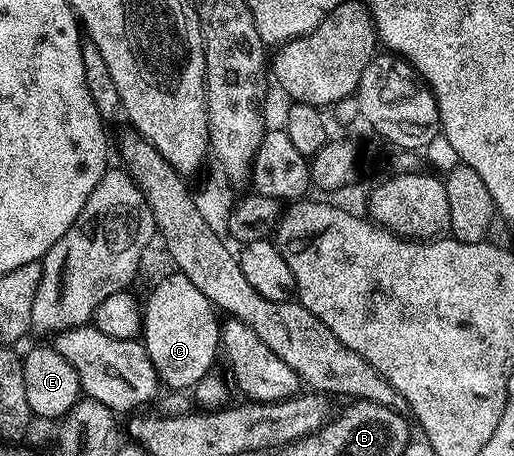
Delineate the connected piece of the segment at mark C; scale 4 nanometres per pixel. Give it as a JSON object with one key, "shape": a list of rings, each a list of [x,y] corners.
{"shape":[[[171,271],[171,273],[167,274],[166,277],[163,278],[162,281],[159,282],[158,285],[155,286],[153,290],[150,291],[149,298],[144,298],[143,344],[145,350],[147,351],[147,355],[151,359],[151,363],[155,368],[157,368],[157,376],[162,386],[168,387],[170,390],[173,391],[189,391],[185,389],[191,388],[190,390],[192,390],[194,387],[200,386],[201,382],[204,381],[206,377],[210,376],[212,369],[209,368],[212,367],[213,360],[216,359],[217,353],[219,357],[219,350],[222,348],[221,325],[219,324],[219,320],[217,321],[217,317],[219,317],[218,310],[214,308],[214,305],[207,299],[207,296],[203,295],[203,292],[199,291],[199,288],[195,287],[195,285],[191,283],[190,279],[187,279],[186,275],[178,271]]]}

